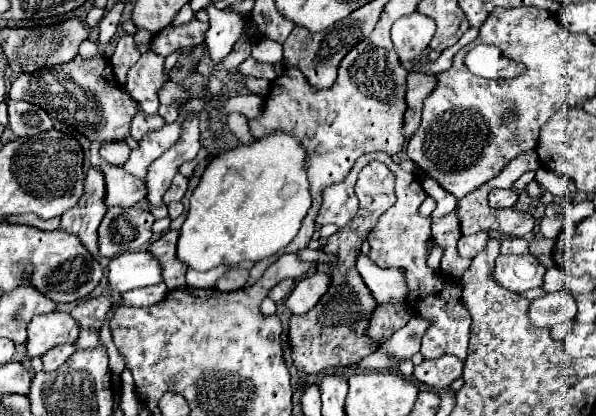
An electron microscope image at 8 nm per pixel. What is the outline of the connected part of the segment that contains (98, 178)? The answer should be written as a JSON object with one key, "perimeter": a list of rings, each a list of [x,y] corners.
{"perimeter":[[[90,168],[86,174],[86,186],[84,186],[84,196],[80,198],[80,204],[64,212],[62,224],[60,224],[64,232],[76,234],[94,256],[98,256],[98,232],[96,230],[106,212],[104,196],[106,196],[104,174],[100,172],[100,168]]]}

